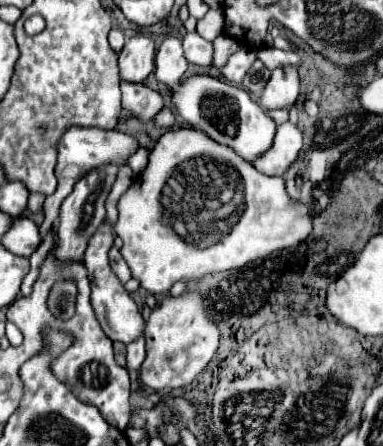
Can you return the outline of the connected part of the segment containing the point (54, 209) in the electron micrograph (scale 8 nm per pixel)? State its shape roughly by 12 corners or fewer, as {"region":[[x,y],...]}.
{"region":[[73,126],[61,136],[57,192],[47,196],[44,240],[61,202],[91,168],[127,164],[139,142],[119,130]]}

